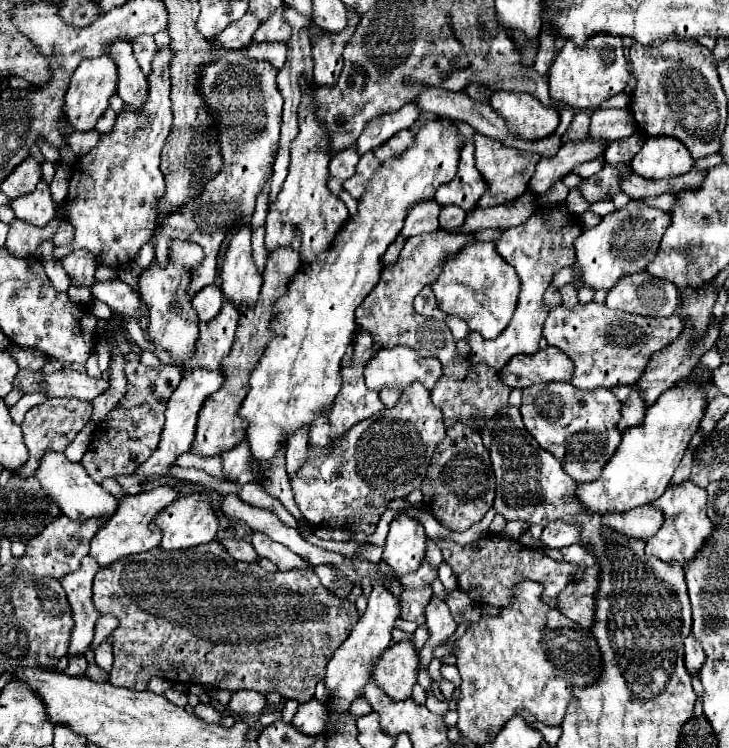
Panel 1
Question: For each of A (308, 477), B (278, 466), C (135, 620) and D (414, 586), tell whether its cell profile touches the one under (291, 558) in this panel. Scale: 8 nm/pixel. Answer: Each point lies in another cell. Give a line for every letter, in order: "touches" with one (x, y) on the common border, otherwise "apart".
A: apart
B: apart
C: touches (293, 569)
D: apart

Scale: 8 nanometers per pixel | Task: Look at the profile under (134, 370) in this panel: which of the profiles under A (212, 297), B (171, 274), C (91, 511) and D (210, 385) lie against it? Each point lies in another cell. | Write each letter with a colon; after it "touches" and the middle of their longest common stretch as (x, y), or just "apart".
A: apart
B: touches (178, 368)
C: touches (88, 474)
D: touches (160, 433)

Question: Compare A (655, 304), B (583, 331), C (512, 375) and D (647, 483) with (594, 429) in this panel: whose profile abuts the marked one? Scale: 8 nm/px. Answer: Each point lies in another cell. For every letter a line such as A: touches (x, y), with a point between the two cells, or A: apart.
A: apart
B: touches (588, 389)
C: touches (545, 382)
D: touches (605, 464)

